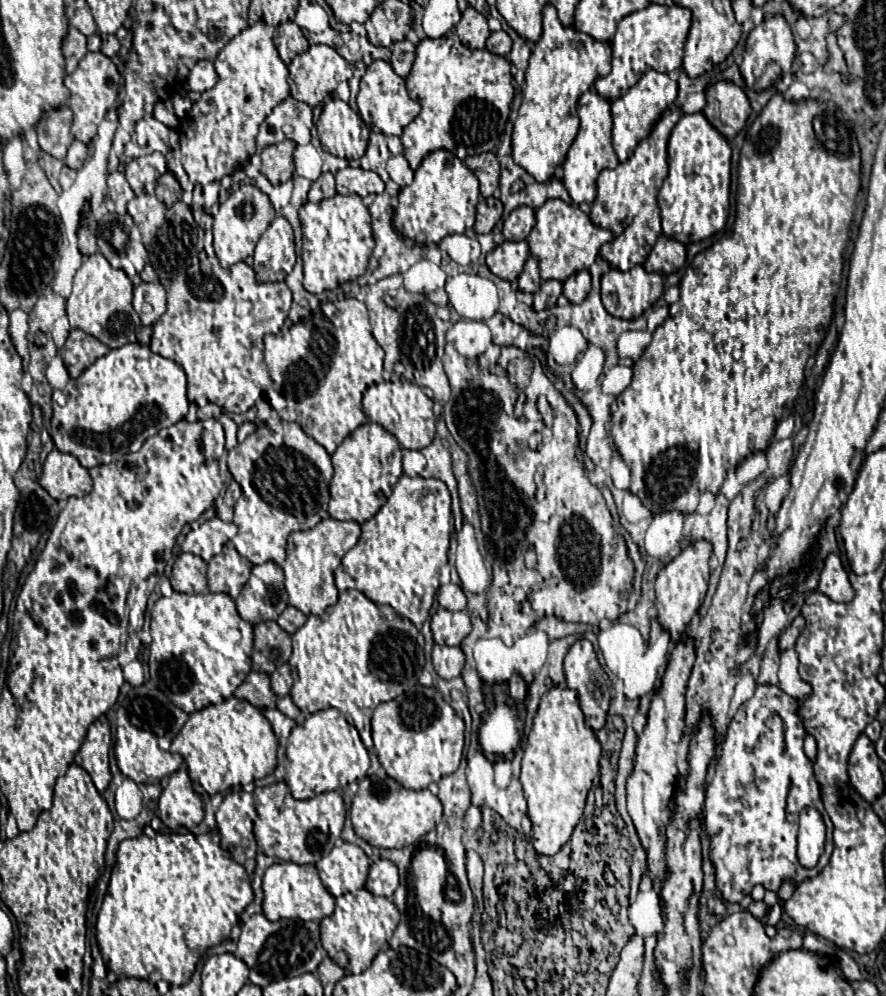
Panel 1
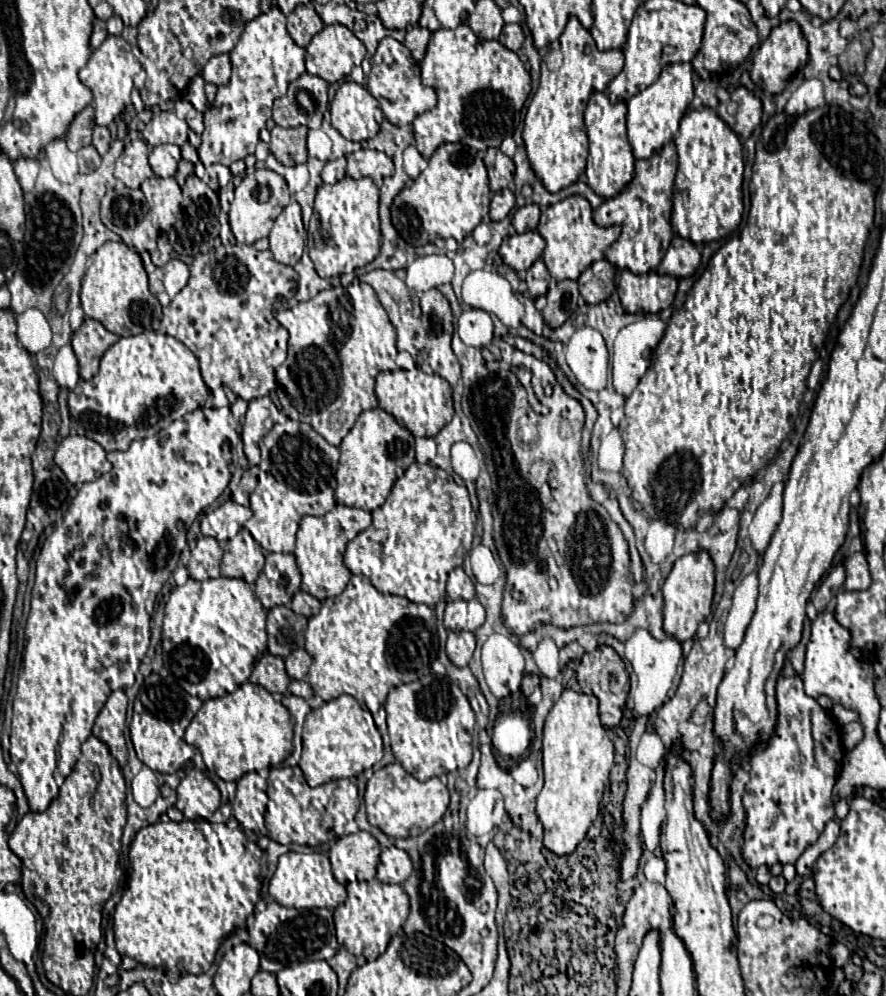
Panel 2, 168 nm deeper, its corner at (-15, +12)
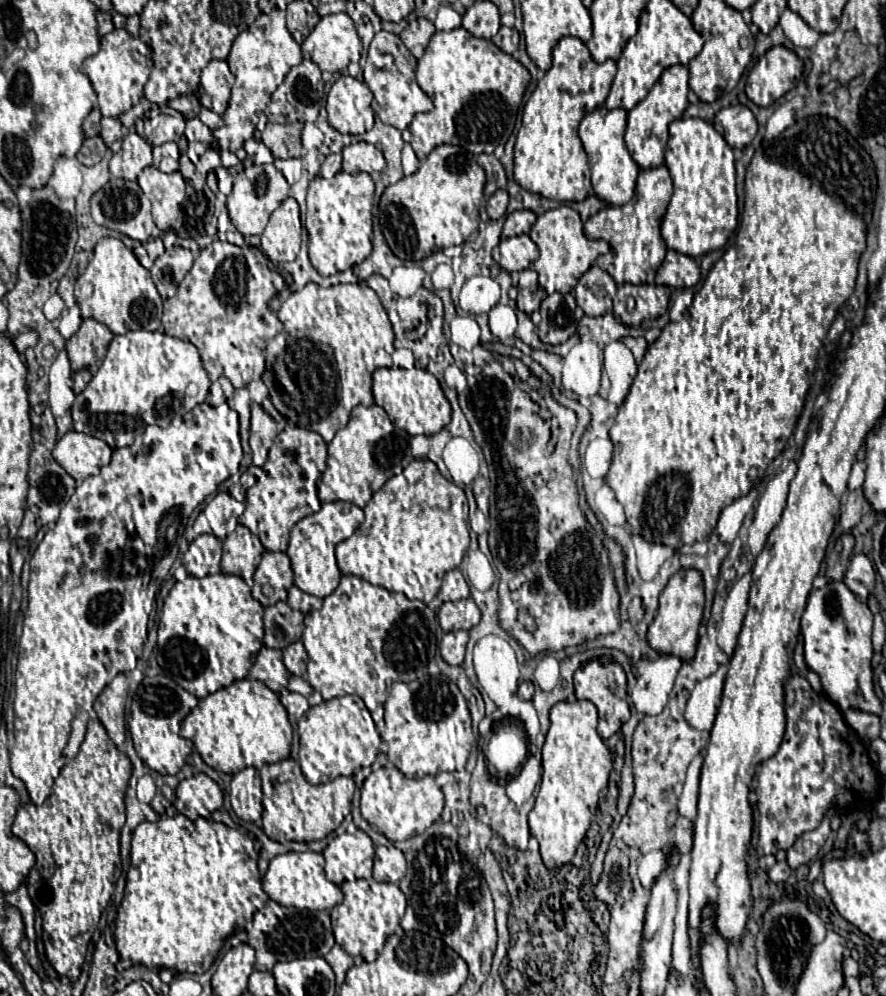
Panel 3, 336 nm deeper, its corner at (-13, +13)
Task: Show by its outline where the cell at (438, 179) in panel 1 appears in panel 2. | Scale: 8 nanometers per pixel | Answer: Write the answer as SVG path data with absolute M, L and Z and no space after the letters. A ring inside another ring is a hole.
M441 144L419 178L393 200L391 220L407 244L425 244L427 236L463 242L479 222L490 222L491 197L487 170L479 152L463 144Z

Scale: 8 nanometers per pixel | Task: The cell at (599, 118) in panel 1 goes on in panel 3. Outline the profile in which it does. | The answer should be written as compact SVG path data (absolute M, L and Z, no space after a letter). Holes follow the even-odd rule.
M599 107L593 113L589 113L581 125L579 125L579 137L583 141L589 169L591 169L591 183L593 191L599 199L609 201L609 205L625 205L633 197L639 167L631 159L623 135L625 135L625 125L627 125L627 111L625 109L605 109Z

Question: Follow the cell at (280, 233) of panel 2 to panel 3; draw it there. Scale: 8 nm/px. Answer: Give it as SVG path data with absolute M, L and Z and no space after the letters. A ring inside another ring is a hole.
M287 197L271 213L269 223L261 235L261 249L273 263L285 263L297 257L301 243L299 212L297 201L293 197Z

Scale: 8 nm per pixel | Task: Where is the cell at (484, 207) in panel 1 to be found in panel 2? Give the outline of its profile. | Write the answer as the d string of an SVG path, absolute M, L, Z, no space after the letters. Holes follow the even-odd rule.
M509 188L495 192L491 198L489 207L489 216L491 220L503 220L515 206L515 196Z

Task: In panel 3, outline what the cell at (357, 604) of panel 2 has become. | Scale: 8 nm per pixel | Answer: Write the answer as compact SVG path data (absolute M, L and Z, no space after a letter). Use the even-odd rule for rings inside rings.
M341 577L339 587L323 599L323 607L305 615L305 631L303 645L309 653L307 663L307 681L315 691L323 695L323 699L341 697L343 693L359 695L365 701L377 730L381 732L385 726L384 707L389 689L395 681L413 681L419 679L427 669L427 651L435 649L435 613L423 601L411 601L401 593L391 593L383 587L375 587L359 577Z

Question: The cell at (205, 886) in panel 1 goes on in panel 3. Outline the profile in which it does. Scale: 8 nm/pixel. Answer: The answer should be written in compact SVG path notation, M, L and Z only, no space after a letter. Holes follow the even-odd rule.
M163 814L158 821L154 823L141 823L135 833L133 833L133 839L131 839L130 850L130 867L126 876L125 895L123 895L123 901L121 901L121 907L119 907L119 913L117 913L117 919L115 919L115 945L117 945L117 951L121 955L121 959L131 959L133 963L139 963L139 965L145 965L149 969L173 969L177 973L205 973L215 957L219 955L219 949L223 945L223 941L237 929L241 929L245 924L253 918L253 914L261 910L267 903L267 895L262 889L262 878L259 875L259 869L257 869L257 851L254 847L253 840L242 830L233 829L227 827L223 823L211 821L199 817L195 821L187 819L185 815L175 815L175 817L168 817ZM231 897L237 899L239 903L239 919L237 919L237 913L235 909L231 907Z

